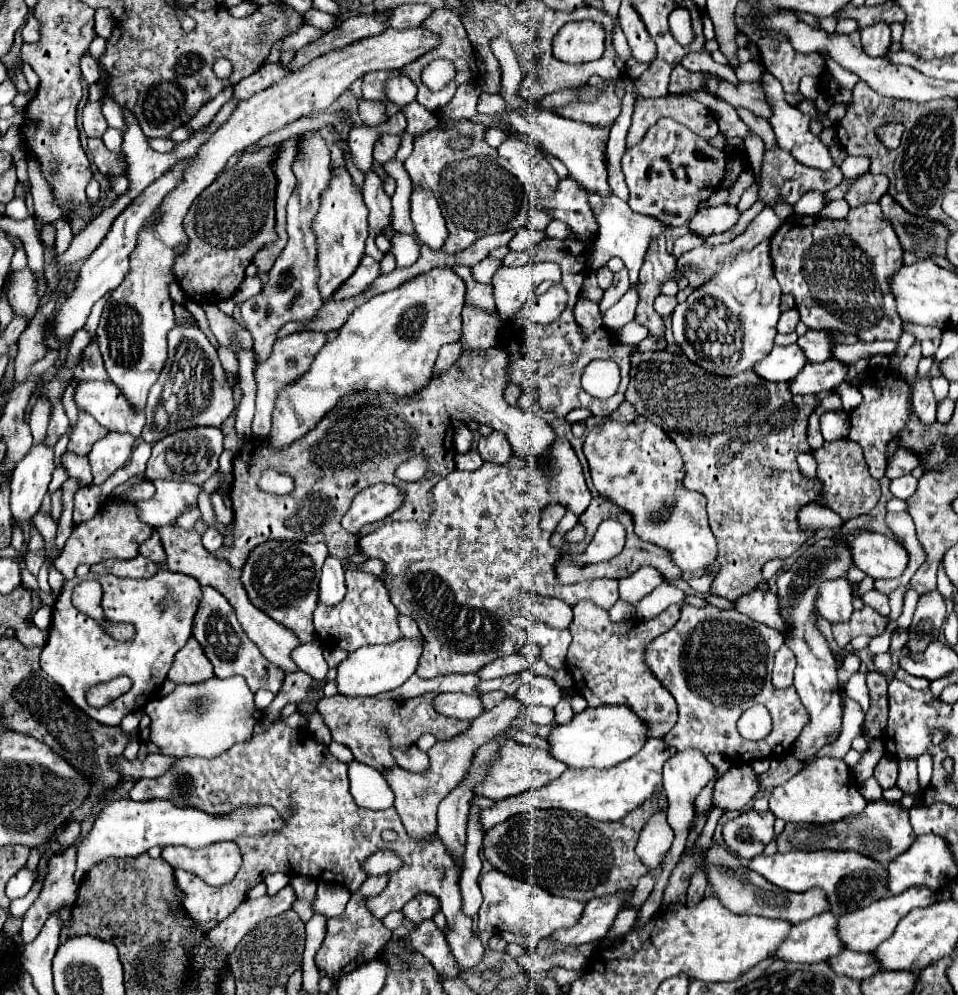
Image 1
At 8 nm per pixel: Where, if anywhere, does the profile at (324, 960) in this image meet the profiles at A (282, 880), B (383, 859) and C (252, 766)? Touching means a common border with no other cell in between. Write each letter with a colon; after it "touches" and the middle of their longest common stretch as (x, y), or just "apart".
A: apart
B: touches (377, 875)
C: touches (373, 895)

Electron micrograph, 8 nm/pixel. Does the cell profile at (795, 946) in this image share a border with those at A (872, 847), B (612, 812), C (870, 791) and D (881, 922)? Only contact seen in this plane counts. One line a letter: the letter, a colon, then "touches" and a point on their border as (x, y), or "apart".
A: apart
B: apart
C: apart
D: touches (840, 934)

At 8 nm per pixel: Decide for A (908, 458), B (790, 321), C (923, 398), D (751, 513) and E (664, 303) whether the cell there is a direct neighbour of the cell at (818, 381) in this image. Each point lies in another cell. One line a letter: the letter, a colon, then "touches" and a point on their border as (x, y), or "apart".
A: apart
B: apart
C: apart
D: touches (799, 393)
E: apart

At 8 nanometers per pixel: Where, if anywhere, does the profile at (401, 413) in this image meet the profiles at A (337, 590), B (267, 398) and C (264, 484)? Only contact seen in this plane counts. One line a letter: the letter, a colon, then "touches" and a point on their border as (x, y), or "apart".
A: touches (336, 557)
B: touches (257, 439)
C: touches (280, 471)

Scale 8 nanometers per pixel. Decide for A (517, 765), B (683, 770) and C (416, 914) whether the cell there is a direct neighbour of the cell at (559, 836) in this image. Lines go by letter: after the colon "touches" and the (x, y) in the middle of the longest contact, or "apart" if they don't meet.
A: apart
B: touches (667, 801)
C: apart

